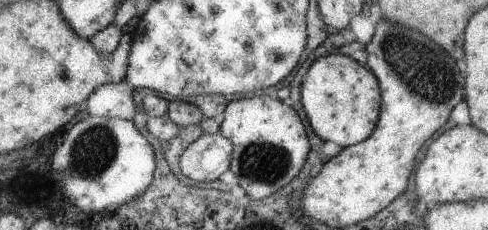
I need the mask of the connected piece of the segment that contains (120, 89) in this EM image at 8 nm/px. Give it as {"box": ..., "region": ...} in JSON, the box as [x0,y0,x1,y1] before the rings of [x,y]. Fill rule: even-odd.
{"box":[84,80,138,120],"region":[[[125,80],[102,85],[88,97],[84,106],[90,116],[131,120],[138,108],[133,93],[134,89],[132,91]]]}

